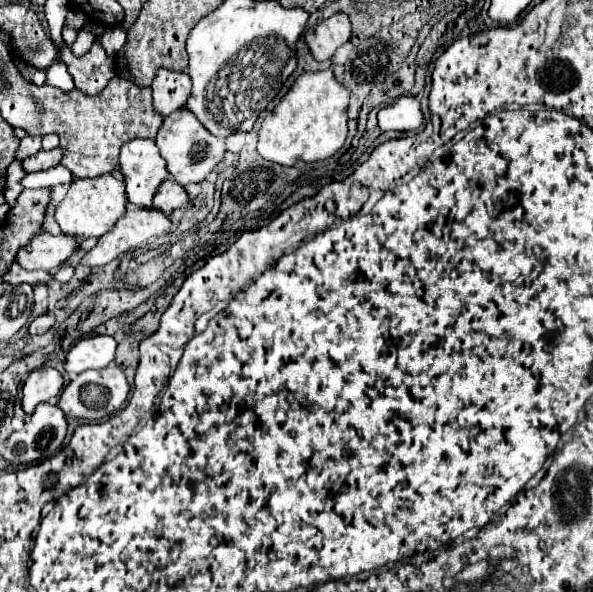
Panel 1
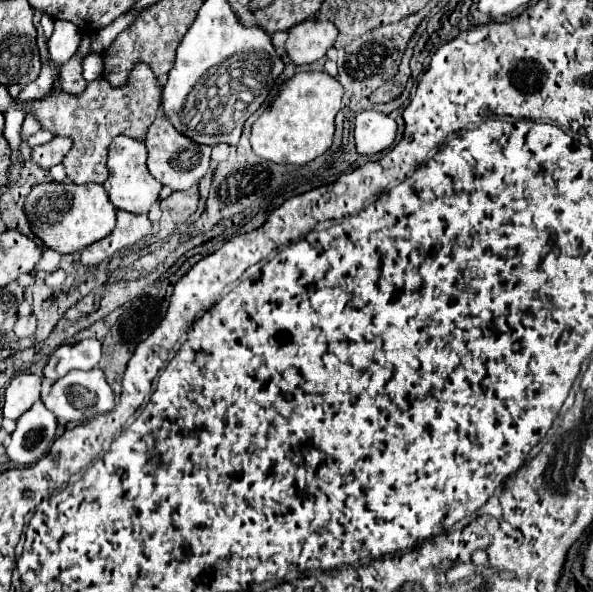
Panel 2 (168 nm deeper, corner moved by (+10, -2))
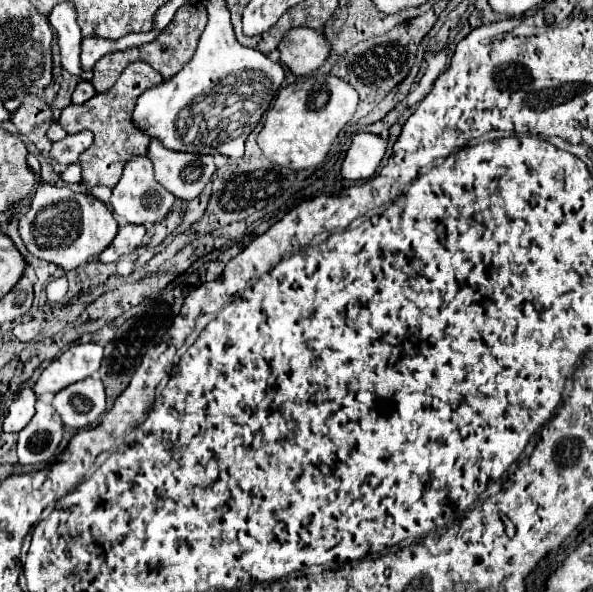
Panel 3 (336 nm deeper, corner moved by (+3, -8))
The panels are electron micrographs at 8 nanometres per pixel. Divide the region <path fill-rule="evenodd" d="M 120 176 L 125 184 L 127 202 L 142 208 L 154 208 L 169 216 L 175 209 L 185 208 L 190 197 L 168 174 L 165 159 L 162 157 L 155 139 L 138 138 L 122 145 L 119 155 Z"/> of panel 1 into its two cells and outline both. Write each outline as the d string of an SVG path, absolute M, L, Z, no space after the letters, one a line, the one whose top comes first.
M138 138L122 145L119 166L127 202L153 208L153 199L160 184L170 178L155 139Z
M173 178L163 181L153 199L153 208L169 216L175 209L185 208L190 197L186 189L181 187Z

